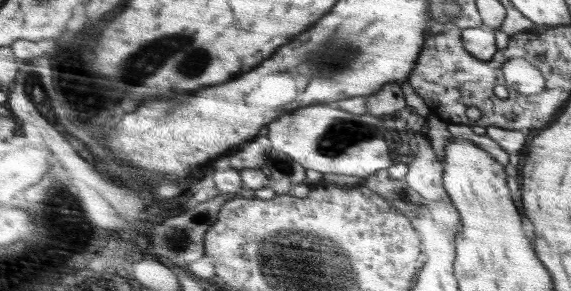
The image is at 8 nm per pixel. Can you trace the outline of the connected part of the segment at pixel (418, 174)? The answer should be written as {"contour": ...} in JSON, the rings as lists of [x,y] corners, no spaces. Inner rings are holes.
{"contour":[[[414,134],[414,137],[418,153],[407,164],[405,183],[427,201],[450,202],[451,198],[443,185],[443,164],[438,162],[427,137],[419,134]]]}

